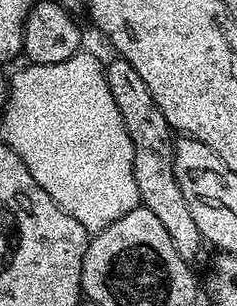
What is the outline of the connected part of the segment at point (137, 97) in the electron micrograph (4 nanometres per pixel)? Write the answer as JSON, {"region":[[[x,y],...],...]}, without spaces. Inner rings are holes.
{"region":[[[121,58],[107,60],[107,81],[109,94],[113,94],[113,102],[117,102],[117,110],[125,122],[125,130],[133,146],[133,178],[137,182],[137,190],[142,207],[153,210],[153,215],[161,221],[161,226],[173,238],[173,246],[177,246],[177,254],[189,262],[195,262],[199,251],[205,248],[205,241],[197,230],[197,222],[193,222],[193,214],[189,214],[189,202],[185,202],[185,194],[181,194],[181,186],[177,186],[177,174],[173,170],[175,157],[175,141],[173,130],[161,114],[157,102],[153,102],[153,94],[149,94],[149,86]]]}

